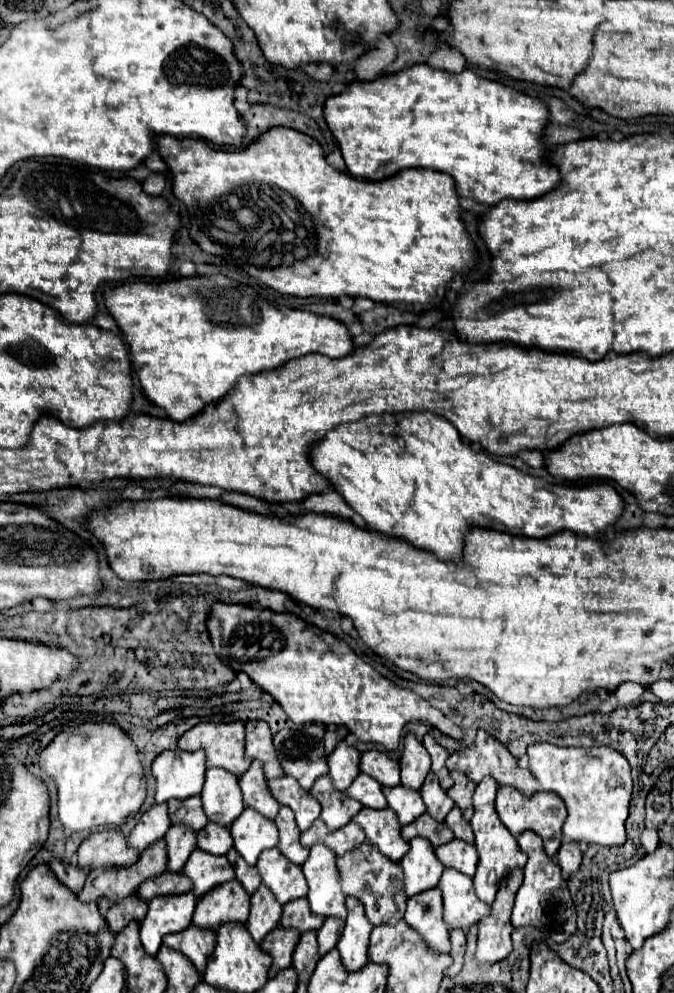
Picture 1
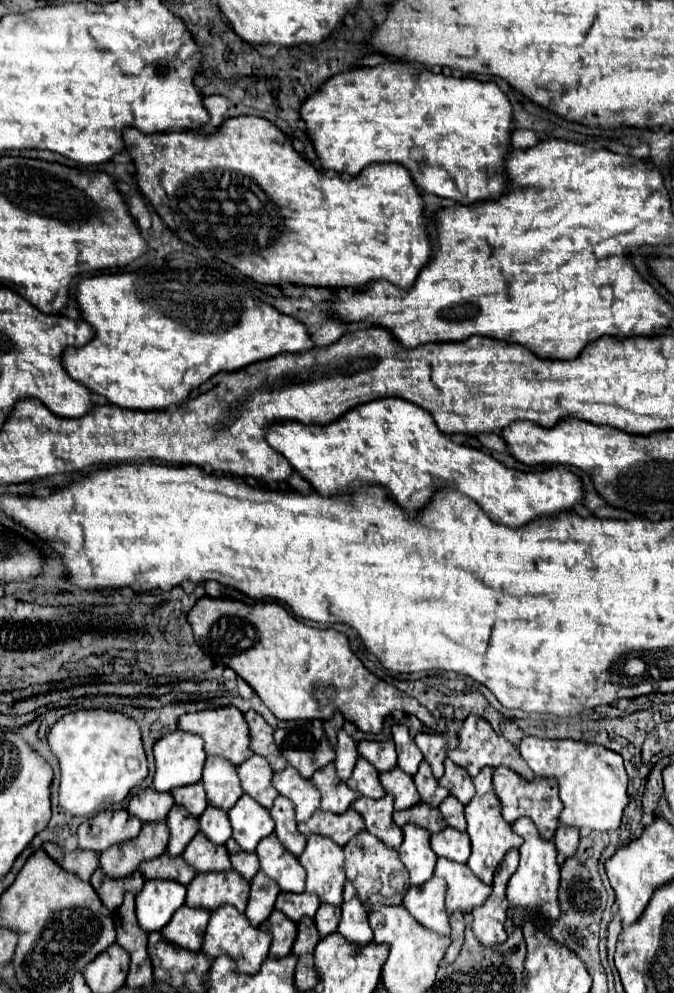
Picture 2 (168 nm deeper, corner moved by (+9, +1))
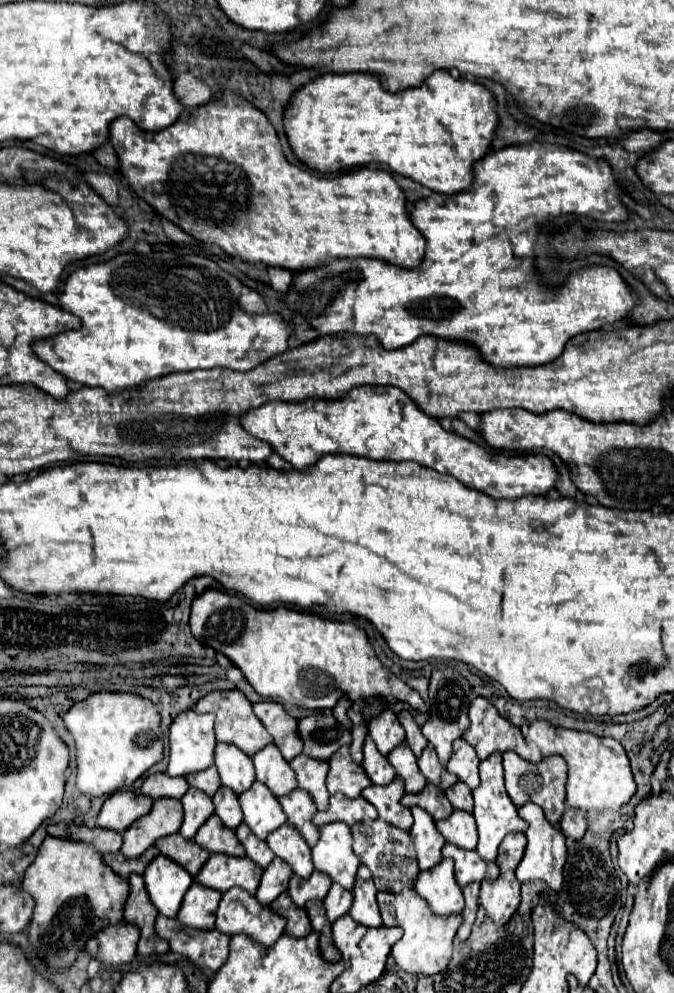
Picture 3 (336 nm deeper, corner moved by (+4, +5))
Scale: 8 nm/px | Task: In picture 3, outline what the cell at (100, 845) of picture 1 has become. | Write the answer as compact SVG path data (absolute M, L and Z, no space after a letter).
M118 790L106 798L96 826L110 828L116 832L124 832L134 820L146 816L152 808L152 798L142 794L140 790Z

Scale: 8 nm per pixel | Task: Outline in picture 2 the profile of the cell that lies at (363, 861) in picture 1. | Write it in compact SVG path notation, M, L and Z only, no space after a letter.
M361 830L343 846L343 854L345 854L345 864L343 864L345 876L355 886L355 892L367 912L375 912L385 906L397 906L403 902L403 892L407 890L409 884L407 884L405 866L401 866L395 848L385 846L381 840L373 838L373 834Z

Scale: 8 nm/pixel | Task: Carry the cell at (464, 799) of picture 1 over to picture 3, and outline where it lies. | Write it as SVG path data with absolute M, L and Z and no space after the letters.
M458 738L454 742L454 752L452 752L446 768L452 774L456 774L462 782L466 782L470 788L476 788L480 782L478 764L480 764L480 758L478 758L476 750L464 738Z

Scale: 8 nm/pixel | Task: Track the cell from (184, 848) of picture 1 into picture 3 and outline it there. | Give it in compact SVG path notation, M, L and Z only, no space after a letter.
M190 788L184 794L182 804L184 804L184 824L180 828L180 834L184 838L194 838L198 828L214 814L212 798L206 796L202 790Z

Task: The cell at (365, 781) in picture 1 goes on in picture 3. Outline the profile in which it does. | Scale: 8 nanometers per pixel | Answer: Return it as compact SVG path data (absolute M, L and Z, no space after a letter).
M368 736L364 742L364 762L362 762L366 774L370 776L370 780L374 784L388 784L396 778L396 770L390 766L388 758L382 756L376 748L376 744L372 742L372 738Z

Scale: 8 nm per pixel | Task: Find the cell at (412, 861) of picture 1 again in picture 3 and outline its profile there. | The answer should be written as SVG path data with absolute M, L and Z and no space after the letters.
M414 806L410 810L412 810L412 816L414 816L410 836L412 836L412 842L414 842L416 854L418 854L418 866L420 866L420 870L430 870L442 860L440 850L442 850L446 840L436 830L432 816L424 808Z

